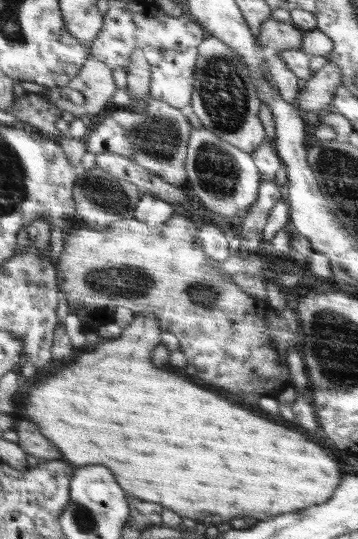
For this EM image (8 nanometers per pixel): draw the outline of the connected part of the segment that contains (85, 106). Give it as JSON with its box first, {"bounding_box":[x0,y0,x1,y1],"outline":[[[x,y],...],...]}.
{"bounding_box":[41,58,118,118],"outline":[[[95,58],[87,59],[74,79],[71,79],[65,86],[49,88],[41,95],[58,109],[73,113],[75,117],[90,115],[94,118],[99,111],[111,106],[111,97],[118,88],[112,77],[112,72],[110,67]]]}

